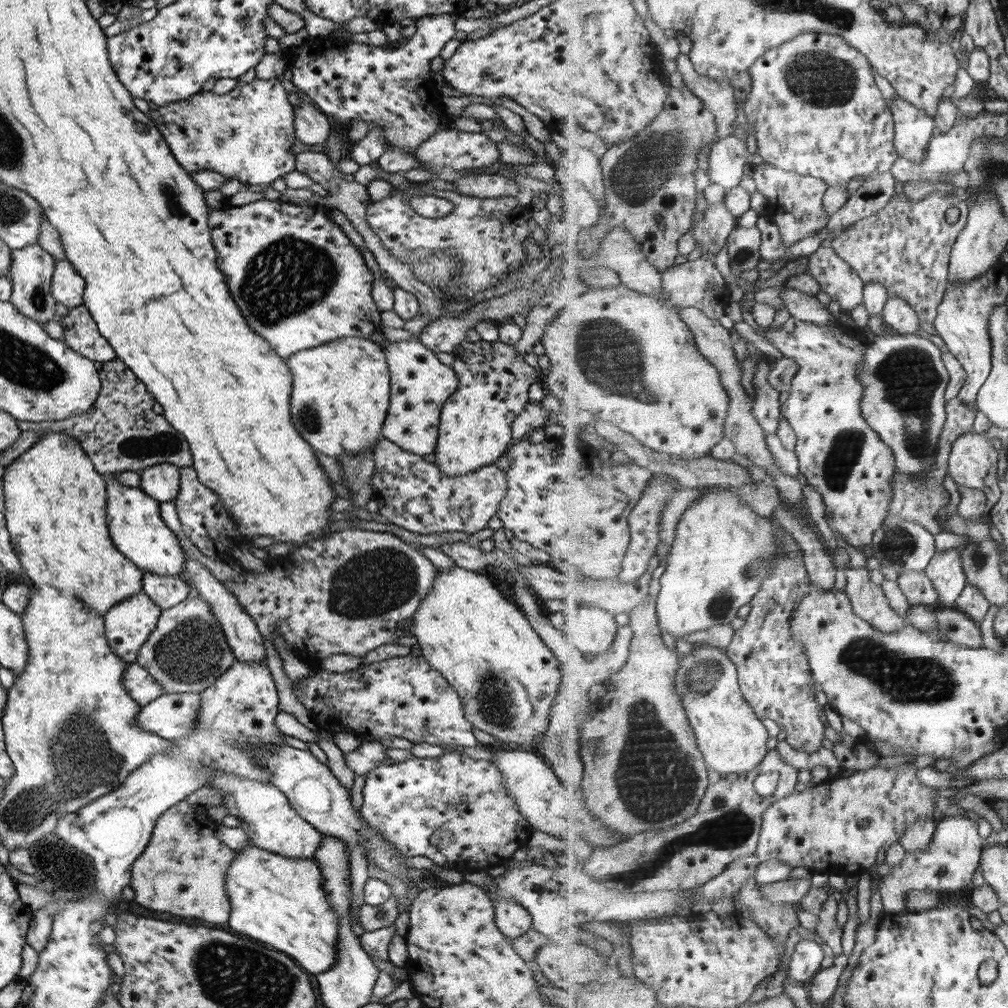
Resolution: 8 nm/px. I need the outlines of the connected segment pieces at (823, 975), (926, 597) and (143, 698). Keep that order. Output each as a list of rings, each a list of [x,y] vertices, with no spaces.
[[[845,954],[834,957],[832,966],[822,968],[812,979],[810,986],[811,1001],[815,1006],[821,1006],[823,1003],[828,1004],[835,990],[839,988],[839,980],[849,966],[849,958]]]
[[[905,571],[897,579],[912,605],[938,606],[939,593],[925,571]]]
[[[129,663],[124,670],[122,683],[128,695],[140,706],[149,704],[164,693],[164,688],[142,666]]]

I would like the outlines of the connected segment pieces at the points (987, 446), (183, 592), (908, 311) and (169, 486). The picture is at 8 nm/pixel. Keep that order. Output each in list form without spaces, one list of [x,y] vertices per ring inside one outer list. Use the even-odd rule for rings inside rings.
[[[969,432],[961,435],[959,439],[953,443],[950,454],[950,463],[948,474],[951,480],[959,486],[968,486],[983,490],[988,498],[988,507],[993,508],[1002,497],[1002,488],[1000,480],[997,478],[997,470],[999,470],[999,451],[988,434]]]
[[[142,572],[143,591],[149,600],[152,600],[160,610],[171,608],[178,605],[182,600],[185,600],[189,588],[178,577],[178,575],[159,576],[152,572]]]
[[[899,295],[888,297],[881,315],[884,324],[887,324],[893,335],[920,333],[921,318],[915,309]]]
[[[169,463],[154,464],[139,472],[139,485],[157,502],[172,501],[179,490],[179,469]]]

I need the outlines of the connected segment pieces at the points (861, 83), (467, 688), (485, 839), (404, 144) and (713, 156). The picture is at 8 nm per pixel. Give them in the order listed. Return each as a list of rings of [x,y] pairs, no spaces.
[[[816,32],[801,33],[801,36],[797,36],[797,38],[790,40],[787,44],[782,44],[779,48],[770,50],[760,59],[757,59],[757,62],[748,71],[752,76],[753,86],[744,106],[747,123],[752,123],[755,126],[758,154],[773,167],[788,171],[793,170],[803,176],[820,178],[826,180],[829,187],[834,187],[849,184],[856,176],[864,176],[867,179],[873,174],[891,171],[892,166],[901,157],[894,145],[896,136],[894,114],[892,109],[889,108],[880,86],[877,84],[874,68],[868,56],[859,52],[853,45],[850,45],[843,36]]]
[[[457,565],[441,572],[436,569],[436,575],[434,576],[431,588],[425,593],[425,596],[422,596],[411,620],[413,621],[413,634],[420,646],[420,655],[429,663],[431,668],[440,672],[441,676],[455,689],[461,701],[464,717],[469,721],[470,726],[495,737],[496,746],[507,744],[510,748],[535,750],[533,746],[537,744],[537,740],[533,740],[533,738],[535,736],[543,736],[545,728],[547,728],[548,714],[560,681],[560,670],[557,659],[550,651],[550,648],[545,646],[540,639],[538,633],[539,627],[536,625],[536,622],[525,616],[517,605],[509,603],[487,579],[485,573],[468,571],[464,568],[459,568]]]
[[[449,748],[447,753],[443,751],[439,757],[413,757],[390,765],[376,766],[366,774],[359,812],[371,830],[395,846],[401,856],[423,856],[436,865],[460,873],[505,864],[517,850],[529,846],[534,836],[533,829],[506,793],[495,765],[488,760],[467,757],[455,748]]]
[[[452,15],[424,16],[416,19],[415,25],[416,31],[404,44],[378,47],[329,37],[309,40],[289,51],[290,81],[300,95],[307,96],[328,118],[331,127],[338,128],[349,120],[364,120],[370,128],[382,128],[385,147],[413,153],[438,128],[445,128],[451,122],[450,116],[441,110],[442,95],[431,80],[429,61],[438,56],[445,42],[455,36]]]
[[[729,136],[719,140],[711,147],[709,154],[709,179],[731,190],[741,184],[750,156],[743,138]]]

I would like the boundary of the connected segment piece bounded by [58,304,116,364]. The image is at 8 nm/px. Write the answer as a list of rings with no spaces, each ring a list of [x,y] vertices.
[[[82,304],[68,309],[67,314],[58,320],[63,330],[63,343],[75,353],[85,356],[87,360],[93,363],[99,362],[101,364],[116,358],[111,346],[105,341],[105,338],[99,335],[98,328],[89,311]]]

